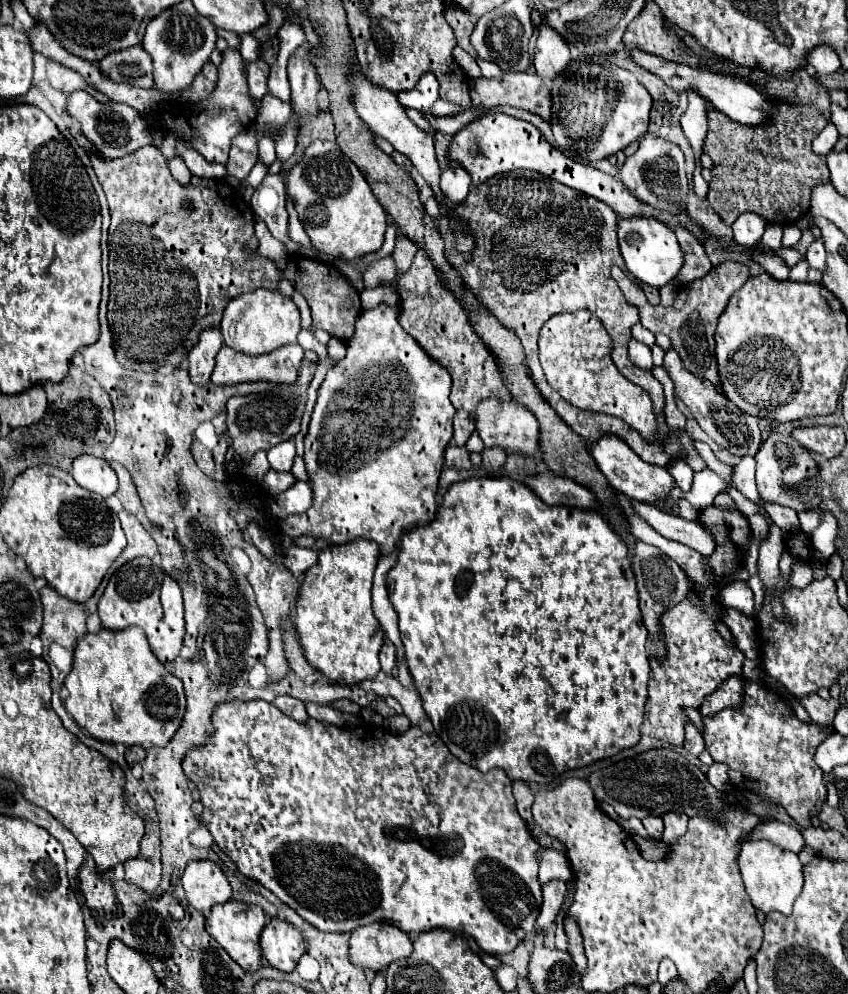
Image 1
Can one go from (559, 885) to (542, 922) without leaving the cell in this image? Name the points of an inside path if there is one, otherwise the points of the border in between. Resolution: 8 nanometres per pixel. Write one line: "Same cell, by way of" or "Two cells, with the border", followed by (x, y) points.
Same cell, by way of (549, 901)

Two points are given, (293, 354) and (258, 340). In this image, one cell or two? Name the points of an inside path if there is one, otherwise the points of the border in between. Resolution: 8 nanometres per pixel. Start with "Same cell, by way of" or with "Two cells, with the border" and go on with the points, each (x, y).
Two cells, with the border (224, 345), (234, 348), (237, 352), (243, 352), (243, 354), (261, 355), (278, 350), (283, 346), (297, 343)

